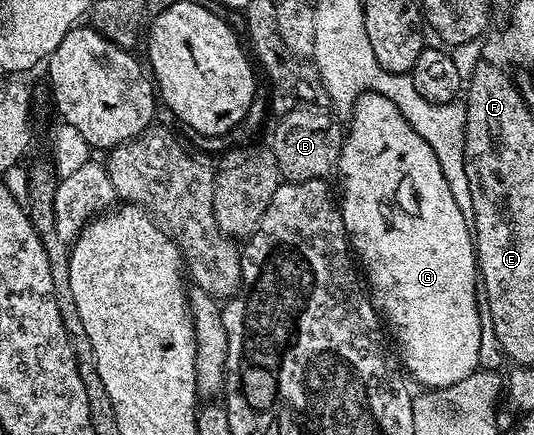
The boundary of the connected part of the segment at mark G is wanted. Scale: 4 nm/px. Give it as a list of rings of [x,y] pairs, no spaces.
[[[375,91],[365,92],[359,95],[349,115],[350,128],[345,128],[336,168],[336,175],[342,178],[340,206],[344,229],[351,237],[354,251],[368,265],[376,305],[386,314],[389,330],[402,346],[400,359],[409,378],[423,383],[426,389],[448,389],[479,370],[480,304],[476,301],[479,273],[471,224],[452,198],[452,189],[444,181],[436,153],[408,125],[388,97]]]

